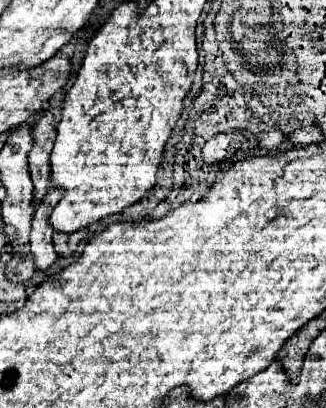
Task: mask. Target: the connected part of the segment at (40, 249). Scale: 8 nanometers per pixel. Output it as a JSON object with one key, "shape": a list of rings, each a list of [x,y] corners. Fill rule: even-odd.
{"shape":[[[54,186],[46,192],[44,200],[36,206],[34,220],[32,220],[32,232],[30,232],[30,248],[36,260],[36,268],[46,270],[56,258],[56,250],[52,244],[52,224],[50,224],[50,210],[54,210],[54,204],[64,196],[64,190]]]}

